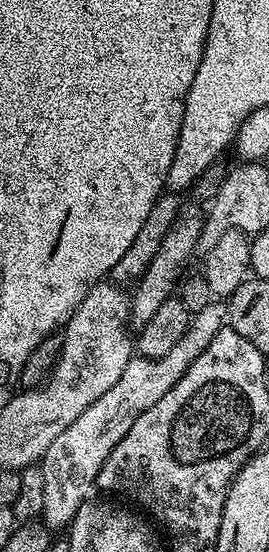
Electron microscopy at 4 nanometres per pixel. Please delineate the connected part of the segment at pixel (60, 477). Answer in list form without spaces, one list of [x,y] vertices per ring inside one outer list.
[[[221,302],[209,303],[203,310],[192,313],[188,330],[183,338],[179,338],[179,342],[175,342],[175,346],[171,346],[171,350],[167,350],[167,354],[154,360],[148,360],[142,355],[130,360],[119,382],[115,382],[107,394],[95,398],[95,402],[91,402],[91,406],[87,406],[87,410],[83,410],[83,414],[79,414],[79,418],[75,418],[75,422],[71,422],[71,426],[67,426],[67,430],[63,430],[63,434],[51,442],[51,446],[47,446],[39,464],[43,470],[41,516],[46,528],[68,529],[79,506],[87,503],[92,497],[89,495],[95,492],[99,470],[103,470],[103,462],[107,462],[111,450],[119,446],[123,434],[135,426],[139,414],[155,406],[155,402],[159,402],[159,398],[163,398],[163,394],[167,394],[167,390],[171,390],[171,386],[183,378],[191,362],[195,362],[195,358],[207,350],[211,338],[215,338],[215,334],[219,334],[219,330],[226,327],[226,324],[227,308]]]

